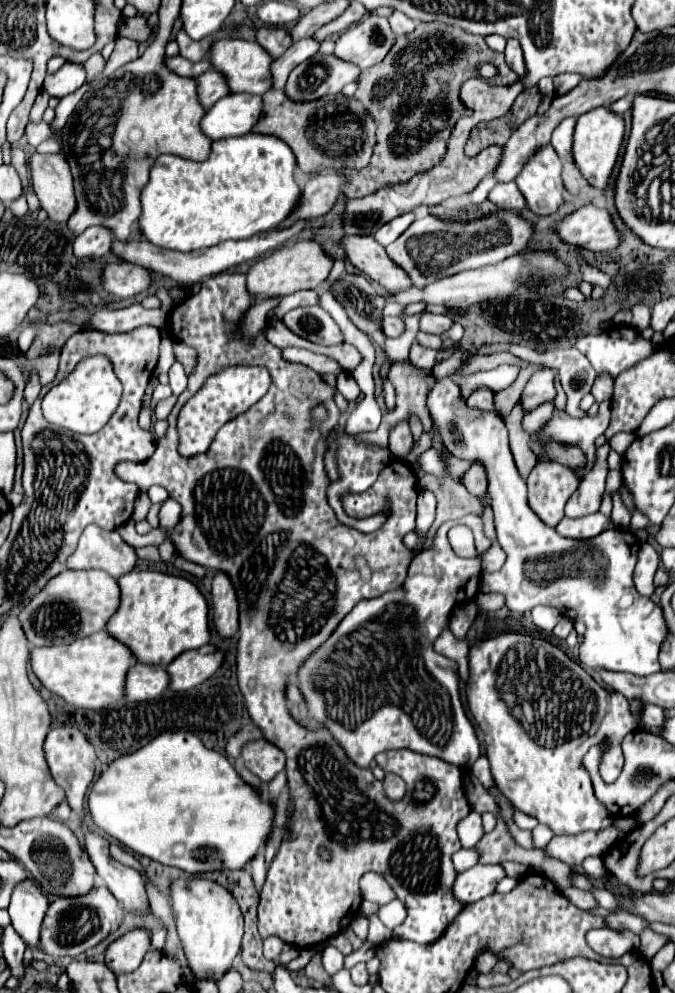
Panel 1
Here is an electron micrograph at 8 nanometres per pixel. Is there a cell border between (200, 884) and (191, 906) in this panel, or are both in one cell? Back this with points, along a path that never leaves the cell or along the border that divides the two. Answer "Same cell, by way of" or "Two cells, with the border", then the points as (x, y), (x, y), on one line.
Same cell, by way of (200, 905)

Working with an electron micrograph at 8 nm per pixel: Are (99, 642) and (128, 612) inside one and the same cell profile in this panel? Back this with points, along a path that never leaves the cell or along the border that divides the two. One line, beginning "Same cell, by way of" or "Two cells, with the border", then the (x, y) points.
Two cells, with the border (106, 630), (108, 634), (118, 639), (118, 642), (130, 647), (132, 654), (135, 654), (138, 662)

